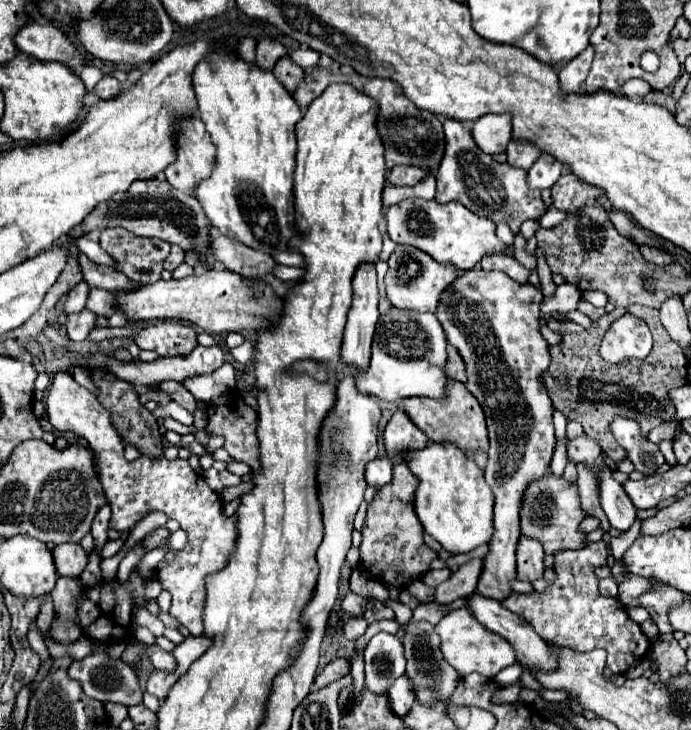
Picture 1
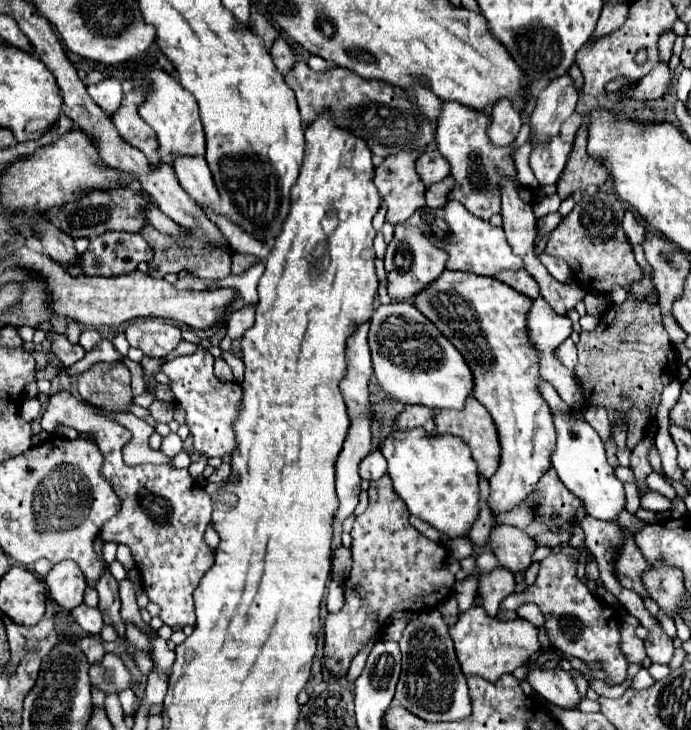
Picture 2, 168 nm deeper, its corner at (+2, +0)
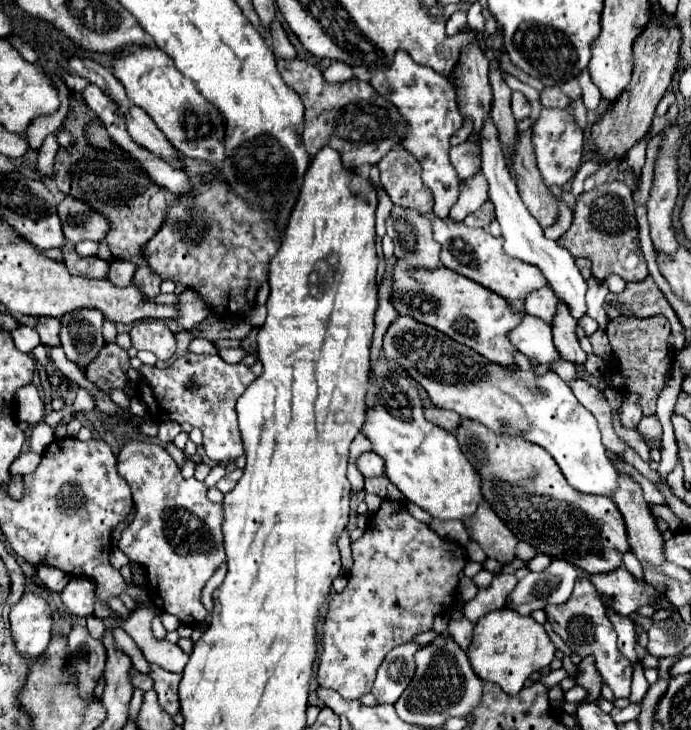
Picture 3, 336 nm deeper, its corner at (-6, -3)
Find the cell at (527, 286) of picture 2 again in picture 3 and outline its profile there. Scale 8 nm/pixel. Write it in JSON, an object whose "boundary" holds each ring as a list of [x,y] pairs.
{"boundary":[[[546,286],[546,288],[540,288],[540,290],[536,290],[536,292],[530,292],[528,298],[524,300],[526,314],[538,316],[538,318],[542,318],[544,322],[548,322],[550,326],[554,324],[556,304],[558,304],[558,298],[554,296],[554,292],[552,292],[548,286]]]}

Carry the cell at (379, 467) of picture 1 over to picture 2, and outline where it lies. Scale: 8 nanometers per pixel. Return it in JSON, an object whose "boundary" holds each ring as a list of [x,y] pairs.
{"boundary":[[[424,429],[396,431],[386,437],[382,449],[372,451],[360,463],[360,477],[376,481],[386,473],[392,477],[394,491],[408,505],[408,511],[436,527],[450,539],[466,537],[480,513],[478,469],[468,445],[454,435],[426,435]]]}

